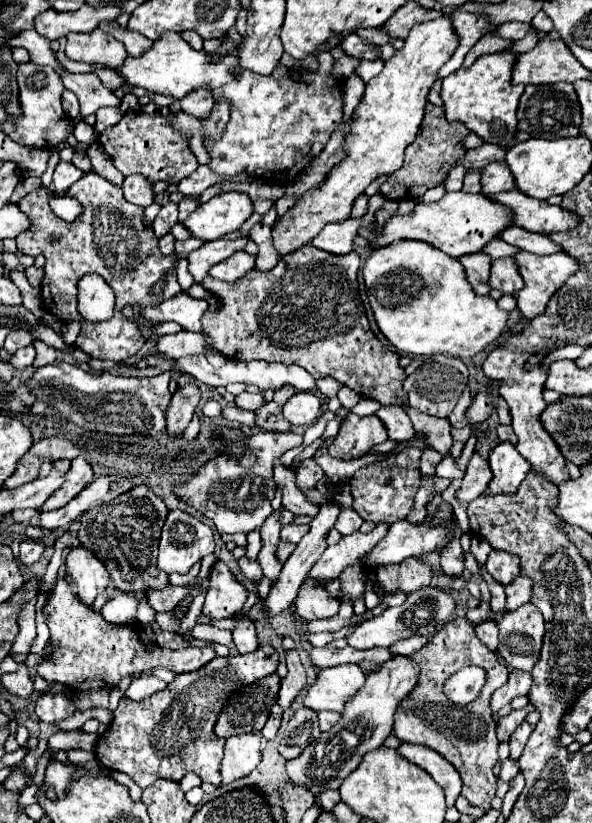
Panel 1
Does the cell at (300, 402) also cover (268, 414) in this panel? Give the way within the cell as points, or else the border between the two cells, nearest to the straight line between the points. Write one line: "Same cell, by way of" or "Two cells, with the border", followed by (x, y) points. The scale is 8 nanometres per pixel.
Two cells, with the border (290, 426), (290, 423), (283, 417), (282, 410), (286, 400), (293, 397), (296, 392)

